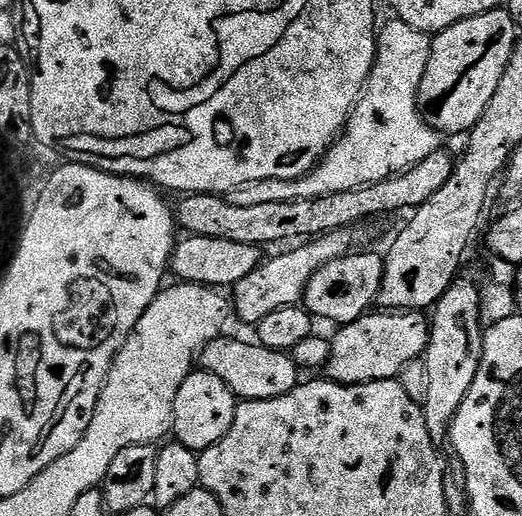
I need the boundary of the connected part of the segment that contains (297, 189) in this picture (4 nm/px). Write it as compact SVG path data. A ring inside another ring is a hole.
M393 17L390 20L390 23L380 24L377 32L377 56L369 74L369 82L365 85L360 101L355 104L353 111L349 114L345 130L337 136L336 143L330 147L327 154L302 179L292 181L268 179L262 183L251 183L247 187L232 192L231 202L236 207L263 205L288 199L314 199L331 193L343 193L347 189L390 179L394 173L403 172L408 167L413 167L419 161L423 161L423 157L431 157L431 153L438 151L442 146L442 136L434 127L427 126L425 119L421 116L421 110L417 108L419 85L423 81L423 73L429 60L430 36L424 35L422 31L411 29L411 25L407 25L402 19Z

